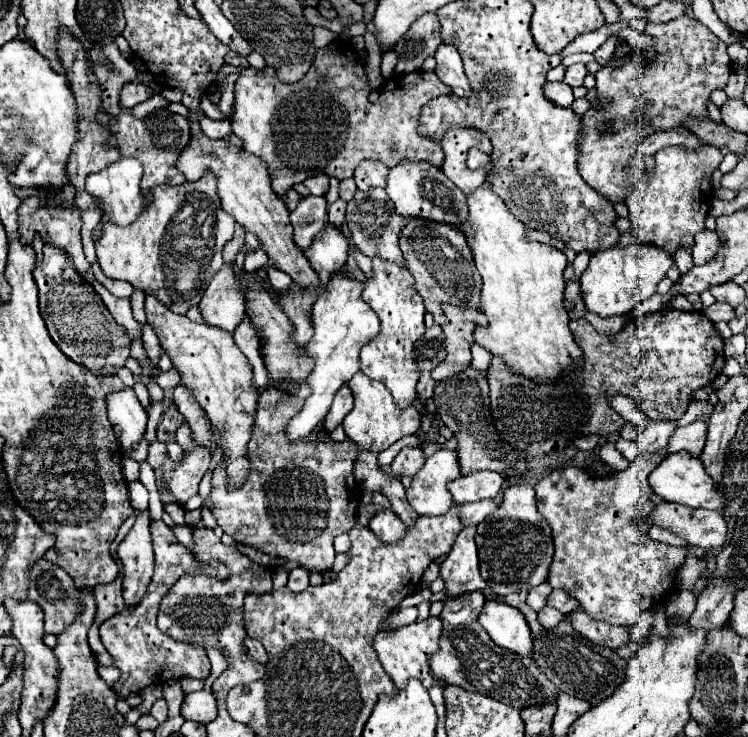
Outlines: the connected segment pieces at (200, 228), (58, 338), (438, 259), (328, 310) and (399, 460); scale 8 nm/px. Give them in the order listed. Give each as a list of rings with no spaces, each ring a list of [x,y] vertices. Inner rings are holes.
[[[212,173],[204,175],[196,183],[182,183],[178,187],[160,185],[154,189],[152,195],[152,201],[146,203],[136,223],[128,227],[116,227],[106,219],[100,221],[104,227],[104,235],[96,241],[98,263],[106,277],[128,281],[134,289],[144,291],[146,295],[154,295],[170,311],[186,315],[190,307],[200,303],[208,283],[224,265],[222,247],[232,239],[236,223],[232,223],[230,215],[224,215],[224,211],[220,211],[220,201],[216,195],[216,177]]]
[[[44,245],[44,259],[34,269],[34,281],[40,291],[40,315],[46,321],[46,329],[68,359],[88,367],[90,373],[104,377],[114,375],[124,367],[130,355],[128,333],[124,333],[124,327],[108,315],[102,299],[84,283],[84,279],[80,279],[64,251]]]
[[[408,219],[406,229],[400,235],[400,247],[406,259],[408,271],[416,279],[416,291],[422,295],[426,309],[434,315],[438,325],[446,325],[442,305],[456,305],[464,309],[480,311],[480,289],[482,277],[476,271],[472,251],[466,243],[466,237],[454,227],[444,227],[442,223],[428,223],[426,219]]]
[[[340,269],[336,275],[332,275],[324,293],[316,299],[312,307],[314,337],[306,345],[308,353],[316,361],[314,371],[306,379],[306,383],[312,387],[312,395],[306,399],[304,409],[296,417],[292,417],[286,429],[286,435],[290,441],[304,439],[306,435],[312,433],[312,429],[318,423],[322,423],[322,419],[326,417],[332,405],[336,391],[360,371],[360,349],[380,333],[380,319],[368,307],[368,303],[362,301],[362,289],[364,285],[360,281],[348,277],[346,271]]]
[[[404,447],[392,463],[392,473],[396,477],[404,477],[404,475],[414,477],[422,469],[424,461],[426,461],[426,457],[420,447]]]

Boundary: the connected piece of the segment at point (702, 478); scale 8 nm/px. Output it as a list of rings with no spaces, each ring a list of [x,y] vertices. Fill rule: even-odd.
[[[686,451],[666,455],[666,459],[650,473],[650,487],[662,499],[692,507],[692,509],[724,511],[728,507],[726,491],[720,487],[720,483],[714,483],[714,479],[704,471],[702,461],[698,457],[688,455]]]

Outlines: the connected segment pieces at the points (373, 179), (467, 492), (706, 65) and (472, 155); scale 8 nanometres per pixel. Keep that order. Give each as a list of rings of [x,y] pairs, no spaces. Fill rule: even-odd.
[[[360,163],[354,173],[354,181],[360,191],[370,191],[372,187],[386,187],[388,167],[384,163]]]
[[[478,471],[470,477],[460,477],[448,483],[448,489],[456,503],[470,503],[498,497],[504,479],[494,471]]]
[[[680,15],[672,19],[670,23],[664,23],[660,27],[648,27],[648,33],[656,37],[656,47],[648,49],[640,57],[632,57],[624,67],[602,67],[596,73],[596,89],[598,89],[598,101],[600,109],[588,109],[586,115],[582,115],[582,135],[580,135],[580,175],[584,181],[594,189],[600,191],[608,201],[620,203],[626,201],[626,197],[632,191],[632,177],[628,173],[628,159],[636,151],[636,143],[642,141],[646,135],[656,131],[668,131],[680,125],[680,119],[684,115],[706,115],[706,99],[714,89],[724,89],[728,73],[732,69],[730,57],[726,53],[726,43],[720,41],[706,25],[702,25],[698,19]],[[646,117],[650,119],[650,127],[642,131],[638,127],[638,119]]]
[[[472,149],[472,151],[468,153],[468,167],[470,167],[470,169],[478,169],[480,165],[486,167],[488,175],[492,173],[492,161],[490,161],[490,157],[484,155],[484,153],[478,151],[478,149]]]

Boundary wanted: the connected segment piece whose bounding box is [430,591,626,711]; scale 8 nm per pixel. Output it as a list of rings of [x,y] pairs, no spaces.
[[[480,591],[444,601],[444,611],[440,615],[444,623],[440,651],[430,659],[430,667],[440,679],[446,679],[446,683],[494,697],[520,711],[524,707],[538,707],[548,701],[556,701],[560,693],[598,705],[616,691],[616,673],[618,685],[624,681],[626,659],[618,657],[614,649],[596,645],[576,633],[570,617],[564,617],[550,631],[542,629],[542,635],[534,637],[530,657],[522,657],[512,651],[508,651],[506,657],[506,651],[498,647],[478,623],[482,601],[484,595]]]

